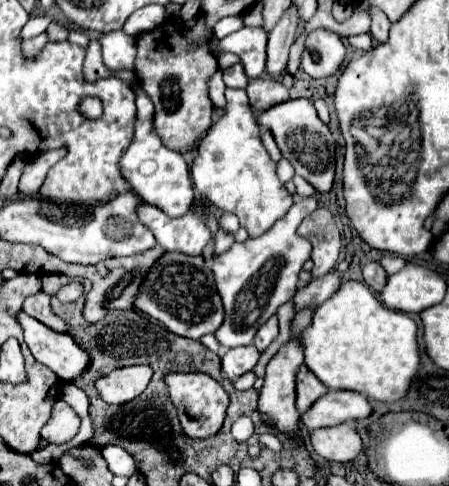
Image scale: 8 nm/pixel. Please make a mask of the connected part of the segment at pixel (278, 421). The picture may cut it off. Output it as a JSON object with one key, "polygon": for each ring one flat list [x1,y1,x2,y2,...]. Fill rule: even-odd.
{"polygon":[[302,309,294,315,294,321,292,321,292,339,282,345,278,349,278,353,270,359,268,367,266,367,266,377,264,377,264,387,260,391,260,401,258,401,258,409,260,409,260,415,266,423,278,427,280,431,296,437,296,439,302,439,302,431,300,431,300,425,298,425,298,409,296,409,296,373,300,369,300,365,304,363,304,345,300,343,300,333,312,323,312,313,314,309]]}

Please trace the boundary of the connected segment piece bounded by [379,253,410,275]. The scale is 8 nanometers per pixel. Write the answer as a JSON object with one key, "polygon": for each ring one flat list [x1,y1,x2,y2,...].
{"polygon":[[389,253,389,259,385,255,384,258,379,260,380,265,382,265,385,270,387,271,387,274,392,275,399,270,401,270,405,264,408,264,410,261,408,258,406,258,406,261,403,257,396,256,393,253]]}

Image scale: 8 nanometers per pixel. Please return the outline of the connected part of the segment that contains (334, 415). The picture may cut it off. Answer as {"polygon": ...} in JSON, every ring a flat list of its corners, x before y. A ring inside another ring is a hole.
{"polygon":[[328,391,328,395,320,397,310,411,302,415,302,423,306,429,334,427,346,421,364,419,370,413,372,407,364,395,352,391]]}

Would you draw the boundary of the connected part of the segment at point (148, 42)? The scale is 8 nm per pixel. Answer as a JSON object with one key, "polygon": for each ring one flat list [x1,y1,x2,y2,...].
{"polygon":[[172,22,144,32,137,39,134,73,154,103,154,131,168,149,184,151,200,131,210,127,214,103,208,97,208,79,216,71,218,61,210,55,206,43,191,43,184,29,178,30]]}

